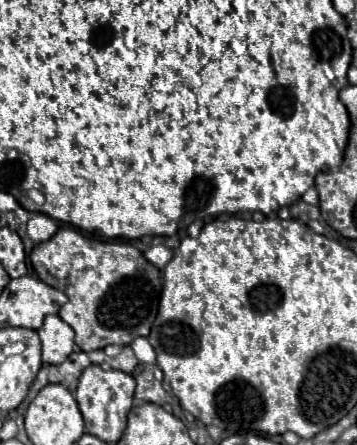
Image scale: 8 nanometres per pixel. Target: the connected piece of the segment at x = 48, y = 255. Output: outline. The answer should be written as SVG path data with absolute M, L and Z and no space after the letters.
M63 226L57 230L53 238L37 244L29 260L45 284L51 284L53 288L59 288L67 294L69 302L63 304L63 308L59 310L59 318L73 328L75 344L83 352L99 350L109 344L127 346L137 336L149 336L151 324L159 308L161 272L151 262L143 262L143 254L135 246L127 242L101 242L95 238L85 238L75 228Z

